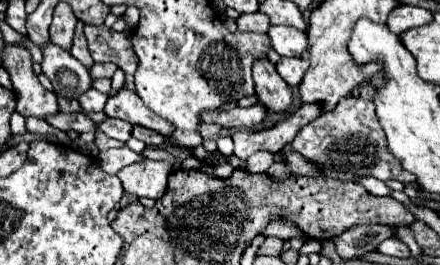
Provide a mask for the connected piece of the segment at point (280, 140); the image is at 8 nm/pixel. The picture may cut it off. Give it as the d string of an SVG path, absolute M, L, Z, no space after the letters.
M311 103L311 105L303 105L301 109L291 113L289 117L281 119L271 129L261 129L261 131L239 129L239 131L235 131L231 135L233 143L235 143L235 151L233 153L237 157L241 157L241 159L247 159L255 151L277 153L277 151L281 151L285 145L289 145L295 139L295 135L301 131L301 127L305 127L307 123L317 119L319 113L321 113L321 107Z

